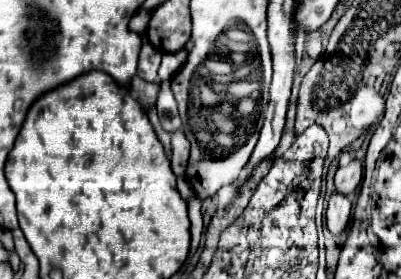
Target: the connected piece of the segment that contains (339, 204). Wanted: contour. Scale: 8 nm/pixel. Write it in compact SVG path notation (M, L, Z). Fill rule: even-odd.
M334 191L326 209L326 227L332 235L340 235L346 231L350 221L350 209L352 209L350 199Z

